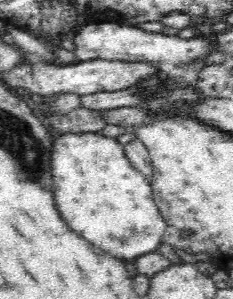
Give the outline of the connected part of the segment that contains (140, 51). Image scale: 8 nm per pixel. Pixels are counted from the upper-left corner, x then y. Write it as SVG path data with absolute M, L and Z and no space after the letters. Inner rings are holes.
M91 21L83 26L74 38L79 61L89 58L127 59L129 62L161 62L167 64L183 64L193 58L201 58L209 46L213 46L214 36L197 35L190 40L177 38L175 33L149 33L134 28L133 25L119 25L115 22Z

